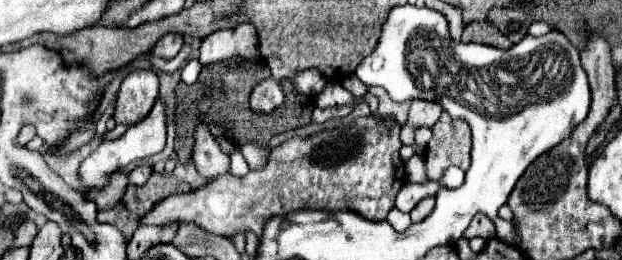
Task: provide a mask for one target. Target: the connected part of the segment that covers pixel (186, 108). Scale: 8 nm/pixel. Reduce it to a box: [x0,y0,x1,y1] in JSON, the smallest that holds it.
[175,57,315,163]

